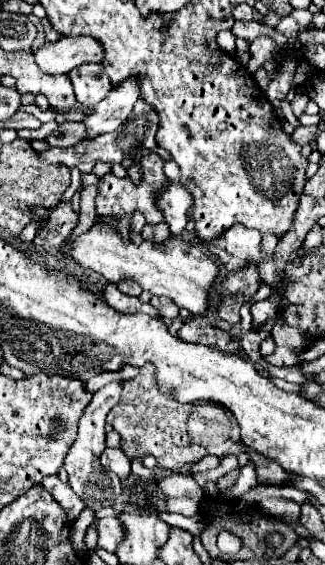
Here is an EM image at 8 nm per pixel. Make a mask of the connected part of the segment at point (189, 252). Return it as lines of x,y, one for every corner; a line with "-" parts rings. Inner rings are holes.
95,223
87,233
83,233
71,249
71,257
87,269
97,271
107,281
117,283
127,277
137,281
143,289
153,295
163,295
173,299
179,307
189,309
193,315
205,315
209,309
209,289
213,287
219,275
219,263
211,255
203,253
197,245
185,241
183,237
171,237
163,245
153,243
125,243
115,229
107,223

